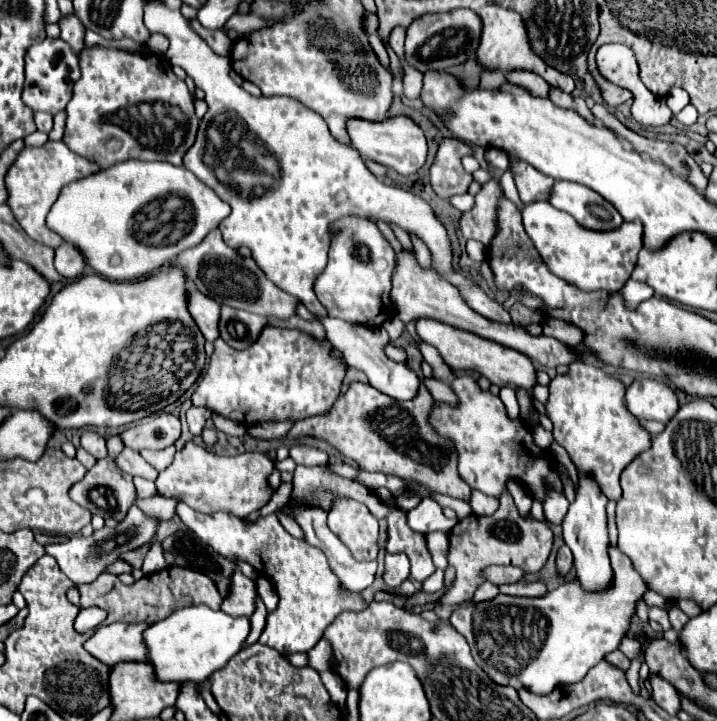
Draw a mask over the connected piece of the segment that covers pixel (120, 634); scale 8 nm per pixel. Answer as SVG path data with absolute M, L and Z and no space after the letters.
M114 622L100 626L96 634L86 642L86 648L88 652L92 652L92 656L108 666L124 660L146 660L148 646L144 642L144 630L148 626L150 622Z

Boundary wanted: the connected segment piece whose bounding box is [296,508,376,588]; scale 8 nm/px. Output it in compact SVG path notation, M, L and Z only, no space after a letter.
M304 508L304 512L296 516L296 522L302 526L306 542L320 548L326 554L330 568L338 574L342 584L350 588L366 588L374 582L376 562L354 560L346 544L328 528L326 512L320 512L320 508Z

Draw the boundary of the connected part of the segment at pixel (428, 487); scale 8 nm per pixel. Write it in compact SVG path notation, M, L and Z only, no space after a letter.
M352 382L346 394L336 400L336 408L320 416L298 420L288 436L298 438L302 434L312 434L318 438L326 438L338 448L344 458L354 458L360 470L394 474L422 484L412 486L412 490L420 492L422 496L430 496L430 492L440 492L452 498L468 500L468 492L472 490L458 474L458 454L456 448L452 448L454 442L446 436L440 436L432 428L432 408L434 398L424 384L420 386L420 396L416 396L416 400L398 402L390 396L384 396L366 382Z

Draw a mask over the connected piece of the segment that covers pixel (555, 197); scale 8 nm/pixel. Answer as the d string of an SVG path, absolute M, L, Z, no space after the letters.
M554 182L548 202L556 210L568 212L584 228L612 230L622 224L622 216L608 200L576 182Z

